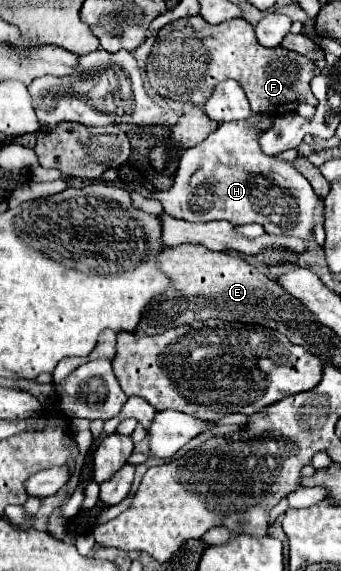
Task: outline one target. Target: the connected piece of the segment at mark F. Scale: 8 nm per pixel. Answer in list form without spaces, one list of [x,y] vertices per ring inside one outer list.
[[[183,17],[165,25],[151,49],[147,77],[153,89],[167,99],[205,105],[217,83],[235,79],[247,93],[251,111],[263,111],[273,117],[295,113],[301,103],[317,105],[309,81],[319,73],[313,61],[283,47],[265,49],[259,45],[253,27],[245,19],[231,19],[211,25],[205,19]]]

